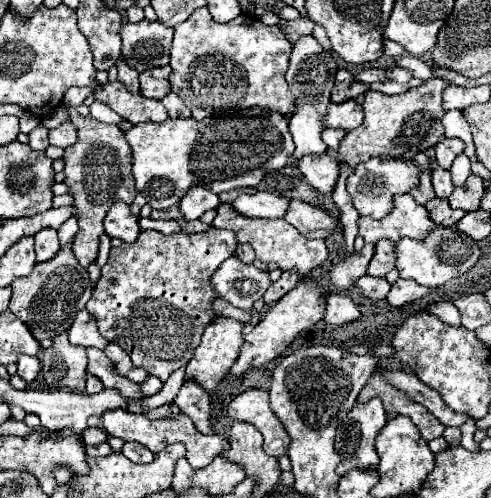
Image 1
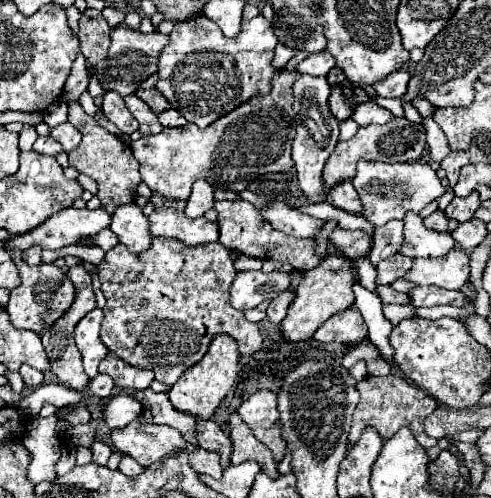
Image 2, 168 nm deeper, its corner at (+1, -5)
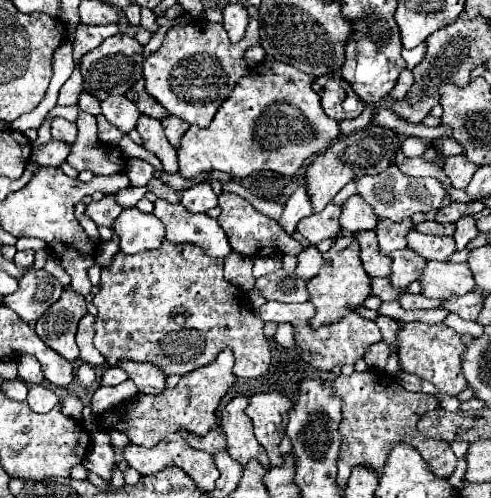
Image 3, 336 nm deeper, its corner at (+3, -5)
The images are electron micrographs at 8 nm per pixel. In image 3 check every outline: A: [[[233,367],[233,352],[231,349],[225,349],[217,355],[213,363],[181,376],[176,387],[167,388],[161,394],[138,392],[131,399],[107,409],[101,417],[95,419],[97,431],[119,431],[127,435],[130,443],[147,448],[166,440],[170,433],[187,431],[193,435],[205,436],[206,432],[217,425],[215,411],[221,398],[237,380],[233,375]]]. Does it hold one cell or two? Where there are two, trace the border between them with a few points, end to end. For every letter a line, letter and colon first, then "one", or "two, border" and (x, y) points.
A: one

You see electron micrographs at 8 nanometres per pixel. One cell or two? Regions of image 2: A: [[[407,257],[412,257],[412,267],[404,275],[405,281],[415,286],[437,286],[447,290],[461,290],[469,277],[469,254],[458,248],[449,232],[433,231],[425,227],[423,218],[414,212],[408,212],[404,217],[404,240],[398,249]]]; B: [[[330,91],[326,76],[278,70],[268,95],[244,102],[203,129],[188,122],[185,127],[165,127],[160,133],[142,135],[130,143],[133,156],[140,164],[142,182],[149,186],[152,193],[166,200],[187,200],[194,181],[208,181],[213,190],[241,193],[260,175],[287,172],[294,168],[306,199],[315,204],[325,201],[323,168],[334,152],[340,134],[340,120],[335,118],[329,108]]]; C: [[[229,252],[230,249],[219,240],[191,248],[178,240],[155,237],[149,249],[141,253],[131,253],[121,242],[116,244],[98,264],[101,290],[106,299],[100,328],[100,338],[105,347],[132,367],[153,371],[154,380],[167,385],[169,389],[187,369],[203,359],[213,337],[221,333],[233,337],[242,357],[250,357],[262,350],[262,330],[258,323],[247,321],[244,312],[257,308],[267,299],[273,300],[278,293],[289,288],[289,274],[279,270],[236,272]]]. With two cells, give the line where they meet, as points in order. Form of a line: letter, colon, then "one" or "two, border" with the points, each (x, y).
A: two, border (455, 246), (444, 256), (413, 258)
B: two, border (298, 74), (291, 86), (291, 105), (295, 113), (295, 134), (291, 141), (294, 167)
C: two, border (237, 272), (228, 290), (229, 302), (243, 312)

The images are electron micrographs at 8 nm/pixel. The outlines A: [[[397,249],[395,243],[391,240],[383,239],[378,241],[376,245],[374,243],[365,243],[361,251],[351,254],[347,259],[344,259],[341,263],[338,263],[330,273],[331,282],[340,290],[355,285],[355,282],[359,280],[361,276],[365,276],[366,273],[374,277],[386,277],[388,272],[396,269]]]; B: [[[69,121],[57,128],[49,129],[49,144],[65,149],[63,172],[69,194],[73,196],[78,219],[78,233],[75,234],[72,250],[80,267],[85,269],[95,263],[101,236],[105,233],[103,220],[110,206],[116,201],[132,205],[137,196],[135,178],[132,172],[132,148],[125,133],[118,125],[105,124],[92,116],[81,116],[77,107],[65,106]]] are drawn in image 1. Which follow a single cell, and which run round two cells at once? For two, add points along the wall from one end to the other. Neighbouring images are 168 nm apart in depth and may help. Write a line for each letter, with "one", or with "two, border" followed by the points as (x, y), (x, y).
A: two, border (375, 245), (373, 255), (366, 269), (367, 272)
B: two, border (69, 120), (75, 127), (76, 139), (73, 144), (65, 149)

